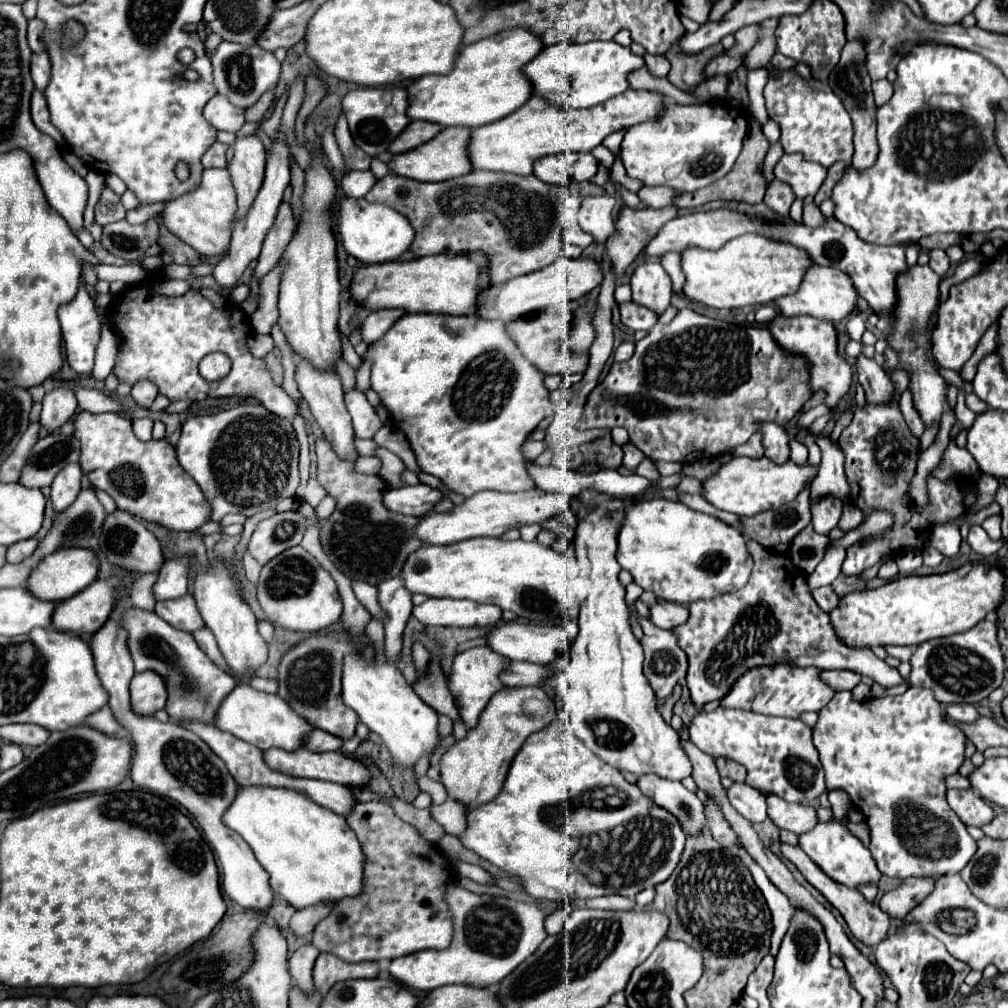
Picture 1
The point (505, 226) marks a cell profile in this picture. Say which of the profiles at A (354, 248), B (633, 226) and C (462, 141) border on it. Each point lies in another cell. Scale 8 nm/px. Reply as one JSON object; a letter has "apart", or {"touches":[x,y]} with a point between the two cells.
{"A":{"touches":[399,212]},"B":"apart","C":{"touches":[429,181]}}

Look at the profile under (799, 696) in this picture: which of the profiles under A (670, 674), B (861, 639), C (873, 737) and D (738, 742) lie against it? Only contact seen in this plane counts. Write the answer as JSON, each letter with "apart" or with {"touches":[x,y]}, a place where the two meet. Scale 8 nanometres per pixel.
{"A":"apart","B":"apart","C":{"touches":[828,702]},"D":{"touches":[759,712]}}

